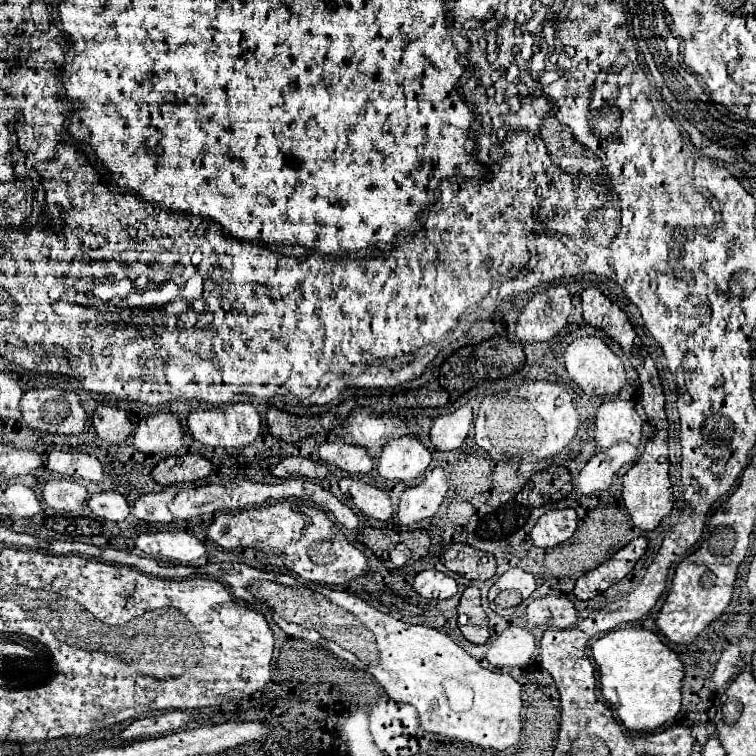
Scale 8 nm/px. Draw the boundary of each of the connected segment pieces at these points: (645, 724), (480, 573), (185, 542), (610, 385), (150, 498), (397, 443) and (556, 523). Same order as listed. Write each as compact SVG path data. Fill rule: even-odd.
M642 627L616 629L596 639L592 647L600 671L600 691L604 701L616 707L618 717L628 731L652 733L676 717L682 699L680 687L684 665L656 633Z
M464 543L444 545L442 555L440 555L440 563L446 569L450 569L450 571L458 573L460 577L466 577L466 579L486 581L496 573L496 559L490 553L474 549L474 547L464 545ZM482 557L488 557L486 565L480 563Z
M156 531L140 535L136 545L150 557L166 557L178 563L192 563L204 555L204 545L182 531Z
M580 337L568 345L564 355L568 375L582 387L586 395L616 395L626 383L626 371L618 355L600 337Z
M166 487L160 493L146 493L146 495L136 499L132 513L136 519L142 519L142 521L150 521L150 523L164 521L164 523L168 523L174 519L170 509L168 509L174 495L176 495L174 487Z
M416 437L390 439L382 449L378 473L384 479L412 481L424 475L430 465L430 451Z
M560 509L544 513L530 537L536 547L556 547L575 533L577 528L577 513L574 509Z

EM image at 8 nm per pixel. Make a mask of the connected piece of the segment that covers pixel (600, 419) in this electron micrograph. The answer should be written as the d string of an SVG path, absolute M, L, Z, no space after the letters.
M604 401L596 411L594 431L594 437L602 449L608 449L620 441L638 447L642 437L642 417L638 415L632 401Z

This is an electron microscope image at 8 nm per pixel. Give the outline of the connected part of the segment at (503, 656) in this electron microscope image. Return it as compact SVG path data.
M506 629L488 651L488 661L496 667L522 667L536 651L536 637L526 629Z

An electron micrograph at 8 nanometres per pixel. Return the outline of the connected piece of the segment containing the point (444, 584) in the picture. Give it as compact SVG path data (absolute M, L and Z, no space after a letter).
M436 569L420 571L414 579L414 589L426 599L450 599L458 593L456 581Z

